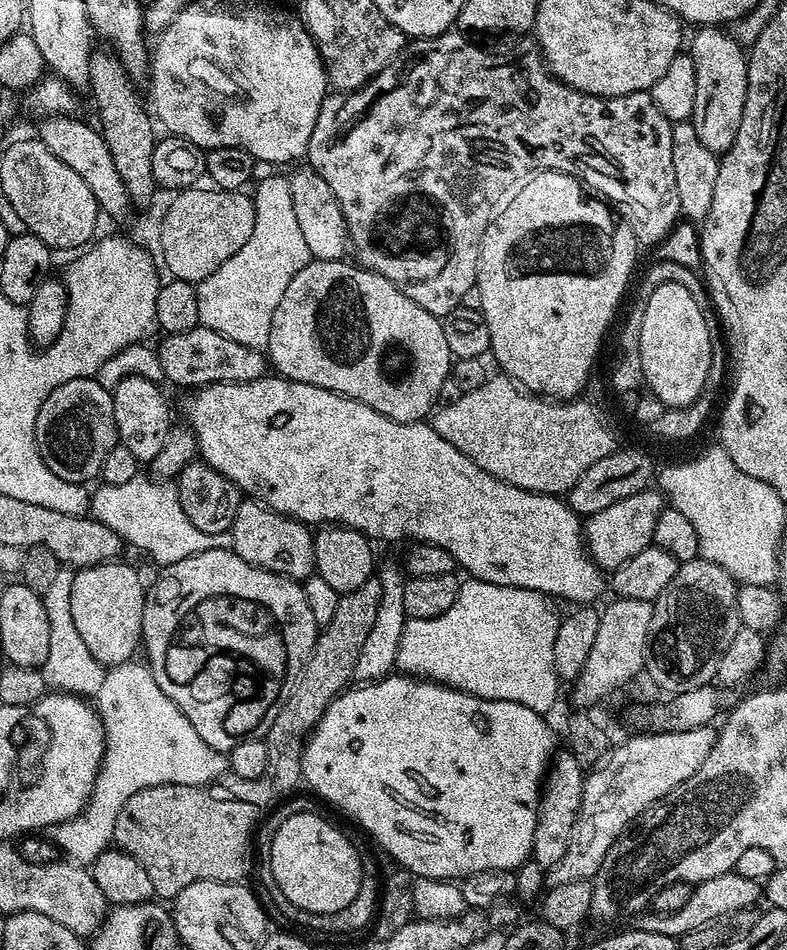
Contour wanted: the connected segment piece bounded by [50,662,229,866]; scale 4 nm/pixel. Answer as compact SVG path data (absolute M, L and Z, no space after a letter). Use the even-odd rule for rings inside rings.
M136 663L113 664L107 669L102 686L94 697L94 707L104 727L104 758L99 774L96 775L84 811L79 816L54 825L50 830L53 842L68 855L65 857L81 866L93 864L104 853L105 846L113 843L118 810L126 806L126 798L130 798L130 794L163 784L208 786L229 771L227 755L213 752L210 746L202 742L202 738L195 736L194 726L184 719L178 705L162 694L162 686L154 682L154 674L148 669L147 663ZM188 736L193 746L200 751L201 760L188 756L184 749ZM211 758L216 765L212 765ZM88 832L104 832L100 836L104 845L88 840Z

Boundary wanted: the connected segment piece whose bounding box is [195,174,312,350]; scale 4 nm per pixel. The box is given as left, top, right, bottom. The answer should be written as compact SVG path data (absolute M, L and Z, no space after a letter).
M277 174L266 178L265 181L257 183L254 189L256 192L251 193L254 202L254 230L246 246L242 246L242 250L238 250L234 258L226 258L226 262L222 262L222 266L218 266L214 274L210 274L195 285L195 290L198 298L199 327L214 330L233 342L242 342L242 346L264 350L268 346L270 322L274 322L274 310L278 310L278 302L282 302L286 294L286 286L290 286L290 278L294 278L298 270L308 265L312 255L306 246L302 229L298 227L298 218L294 214L288 176Z

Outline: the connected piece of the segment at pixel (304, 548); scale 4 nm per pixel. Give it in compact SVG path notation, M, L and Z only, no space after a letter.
M244 498L238 506L238 514L234 514L230 531L231 551L236 552L238 558L250 562L250 566L258 566L262 570L297 582L308 580L316 571L313 529L293 516L283 516L258 500Z

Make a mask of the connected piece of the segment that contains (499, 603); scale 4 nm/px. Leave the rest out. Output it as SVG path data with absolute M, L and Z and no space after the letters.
M465 579L458 590L458 598L454 598L454 606L450 606L446 614L425 620L405 619L402 640L398 642L396 668L409 676L447 684L449 688L469 692L478 698L518 702L530 710L548 714L562 687L554 662L554 638L561 617L556 616L552 604L549 597L534 590Z

